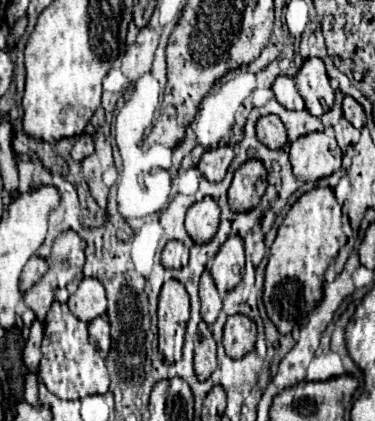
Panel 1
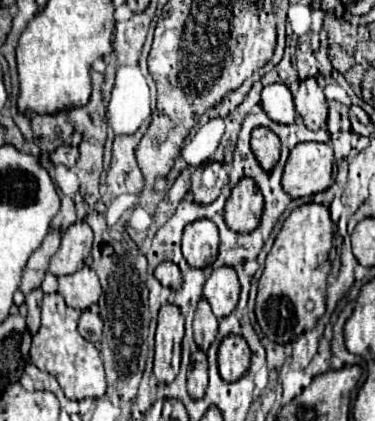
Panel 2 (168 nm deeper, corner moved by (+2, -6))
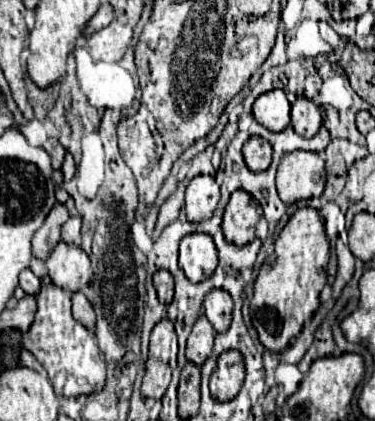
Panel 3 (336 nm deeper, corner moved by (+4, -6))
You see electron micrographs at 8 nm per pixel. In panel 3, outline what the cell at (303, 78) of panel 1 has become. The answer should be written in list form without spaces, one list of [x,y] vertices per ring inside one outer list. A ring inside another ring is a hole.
[[[298,96],[292,104],[292,126],[296,134],[304,138],[312,138],[322,126],[322,110],[312,100]]]

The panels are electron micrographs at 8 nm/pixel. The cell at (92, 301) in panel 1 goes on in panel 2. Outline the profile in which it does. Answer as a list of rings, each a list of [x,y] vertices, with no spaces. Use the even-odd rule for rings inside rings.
[[[82,266],[74,274],[58,276],[58,284],[58,292],[64,296],[66,304],[78,310],[90,308],[102,294],[98,276],[90,266]]]

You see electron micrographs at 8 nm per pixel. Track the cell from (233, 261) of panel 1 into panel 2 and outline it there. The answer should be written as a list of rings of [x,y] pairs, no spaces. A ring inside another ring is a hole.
[[[216,268],[208,282],[204,284],[204,298],[212,306],[214,316],[226,318],[238,304],[238,294],[240,294],[240,284],[238,276],[232,268]]]

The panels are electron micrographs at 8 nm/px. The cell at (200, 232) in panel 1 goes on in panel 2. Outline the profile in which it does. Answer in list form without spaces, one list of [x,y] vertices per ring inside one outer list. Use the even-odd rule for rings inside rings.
[[[196,220],[184,228],[182,254],[190,268],[206,268],[218,256],[218,228],[210,220]]]

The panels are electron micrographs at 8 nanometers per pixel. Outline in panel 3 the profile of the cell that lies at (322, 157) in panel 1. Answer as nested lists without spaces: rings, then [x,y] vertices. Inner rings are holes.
[[[294,150],[282,158],[276,174],[276,188],[284,204],[320,196],[324,186],[326,170],[318,152]]]

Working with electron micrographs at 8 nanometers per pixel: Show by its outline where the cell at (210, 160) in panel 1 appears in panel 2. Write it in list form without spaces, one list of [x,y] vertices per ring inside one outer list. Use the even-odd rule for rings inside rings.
[[[206,162],[198,166],[192,174],[192,186],[190,186],[194,202],[198,204],[214,202],[214,198],[218,198],[218,194],[226,184],[228,184],[228,174],[220,162]]]

